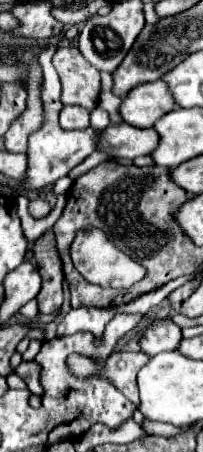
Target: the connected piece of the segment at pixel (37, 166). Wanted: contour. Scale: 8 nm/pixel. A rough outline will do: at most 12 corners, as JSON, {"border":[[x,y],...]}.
{"border":[[56,46],[40,50],[48,122],[28,142],[28,190],[96,150],[98,130],[62,130]]}

